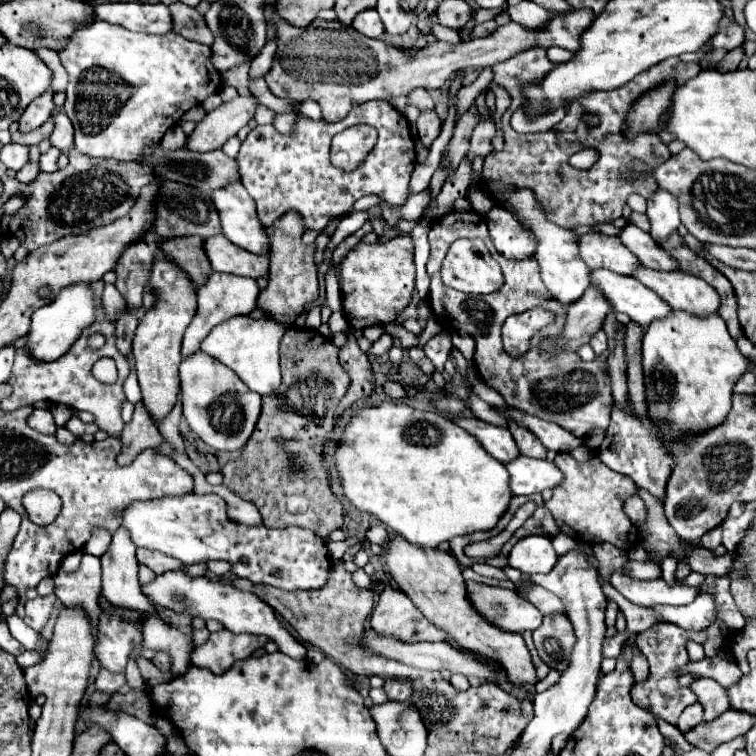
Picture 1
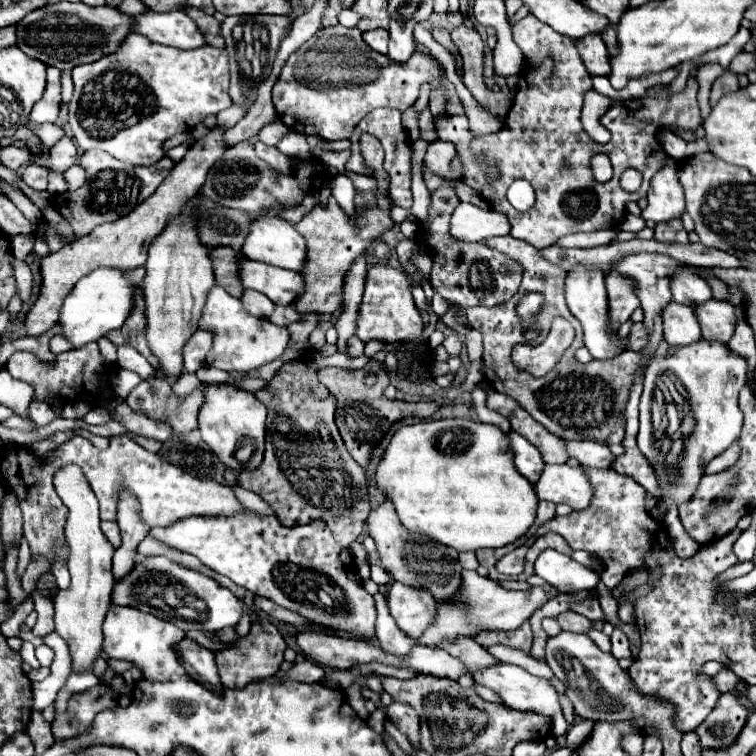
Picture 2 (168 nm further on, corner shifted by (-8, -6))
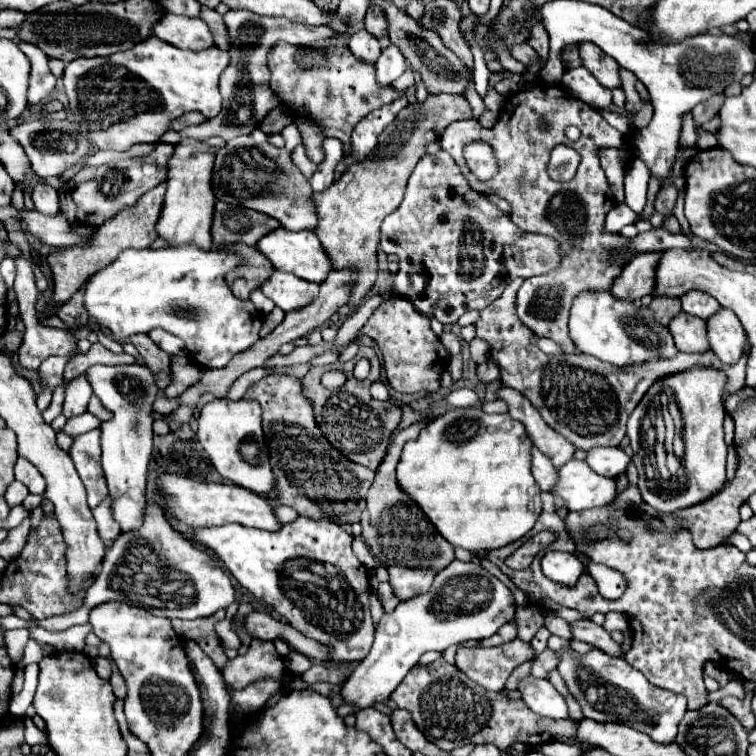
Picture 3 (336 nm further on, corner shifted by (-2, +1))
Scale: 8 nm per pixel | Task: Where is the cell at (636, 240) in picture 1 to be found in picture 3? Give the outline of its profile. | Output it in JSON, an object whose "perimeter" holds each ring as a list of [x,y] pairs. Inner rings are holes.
{"perimeter":[[[690,292],[690,294],[682,296],[682,308],[684,308],[686,314],[694,314],[694,316],[698,316],[702,320],[708,320],[722,306],[712,296],[708,296],[706,292]]]}

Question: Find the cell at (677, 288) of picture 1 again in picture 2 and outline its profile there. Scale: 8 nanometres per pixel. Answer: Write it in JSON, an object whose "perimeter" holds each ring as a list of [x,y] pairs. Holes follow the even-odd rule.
{"perimeter":[[[706,301],[704,305],[694,305],[696,319],[700,321],[702,337],[710,341],[728,343],[734,327],[736,327],[736,313],[728,301]]]}

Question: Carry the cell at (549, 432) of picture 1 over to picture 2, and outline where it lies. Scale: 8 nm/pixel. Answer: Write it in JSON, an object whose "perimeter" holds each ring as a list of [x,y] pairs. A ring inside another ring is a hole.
{"perimeter":[[[564,441],[570,457],[578,459],[578,463],[586,467],[610,467],[614,455],[608,445],[596,441]]]}

